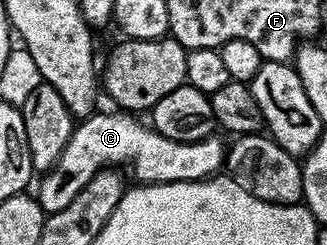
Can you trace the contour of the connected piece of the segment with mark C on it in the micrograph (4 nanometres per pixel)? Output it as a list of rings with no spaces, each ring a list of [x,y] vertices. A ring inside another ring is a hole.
[[[98,110],[85,117],[68,138],[68,146],[64,146],[60,158],[51,168],[45,169],[43,176],[46,177],[38,184],[36,199],[38,199],[40,206],[46,213],[53,214],[64,210],[64,206],[68,206],[68,202],[72,202],[76,198],[76,194],[80,194],[80,190],[84,190],[84,186],[88,186],[88,182],[92,182],[92,178],[97,172],[101,172],[102,169],[111,166],[122,166],[118,164],[130,164],[131,170],[134,171],[135,181],[143,184],[204,180],[208,176],[213,176],[223,171],[228,148],[225,143],[222,145],[218,141],[219,137],[217,135],[209,136],[207,140],[197,140],[196,142],[176,142],[172,138],[164,138],[164,134],[160,134],[149,123],[141,124],[138,121],[141,119],[137,115],[125,110],[113,111],[101,112],[101,110]]]

